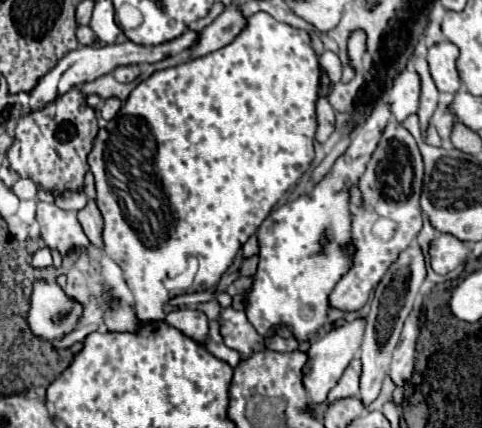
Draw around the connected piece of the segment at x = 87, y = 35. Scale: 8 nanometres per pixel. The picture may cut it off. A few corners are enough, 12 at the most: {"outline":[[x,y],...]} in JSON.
{"outline":[[79,25],[76,37],[81,45],[93,44],[96,39],[88,25]]}

